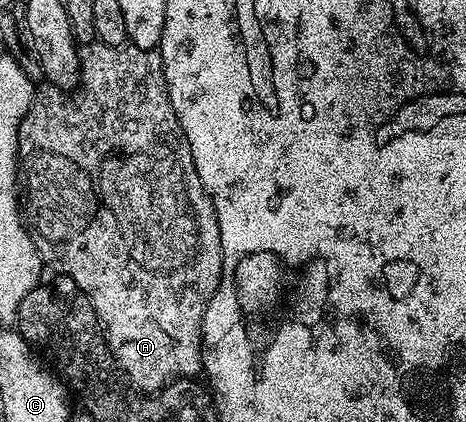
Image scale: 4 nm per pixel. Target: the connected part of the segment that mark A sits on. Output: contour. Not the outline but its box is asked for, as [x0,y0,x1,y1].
[16,40,224,395]

